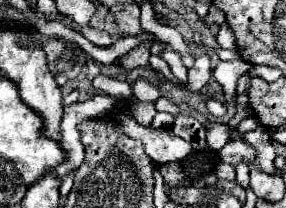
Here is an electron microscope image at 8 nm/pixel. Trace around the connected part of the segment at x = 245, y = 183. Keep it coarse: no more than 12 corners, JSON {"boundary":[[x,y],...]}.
{"boundary":[[249,164],[235,167],[236,182],[245,190],[249,184]]}

